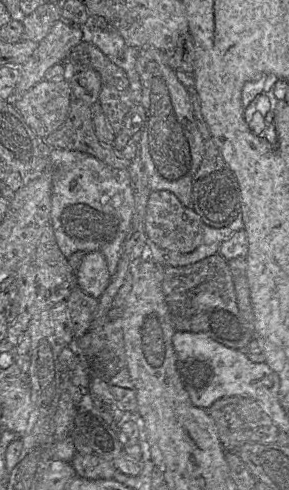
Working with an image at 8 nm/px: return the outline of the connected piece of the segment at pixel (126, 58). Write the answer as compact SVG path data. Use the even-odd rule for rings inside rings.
M91 27L92 43L98 47L118 67L122 68L129 80L129 91L135 103L141 103L142 85L136 70L139 48L127 46L123 38L113 28Z

